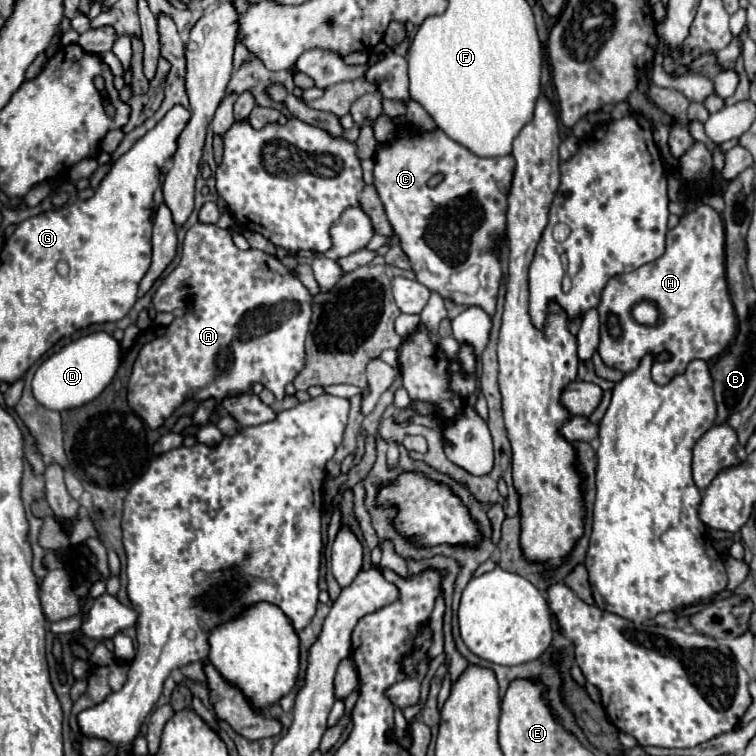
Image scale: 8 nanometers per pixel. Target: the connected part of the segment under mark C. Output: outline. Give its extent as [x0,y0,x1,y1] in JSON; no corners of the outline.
[375,126,515,318]

